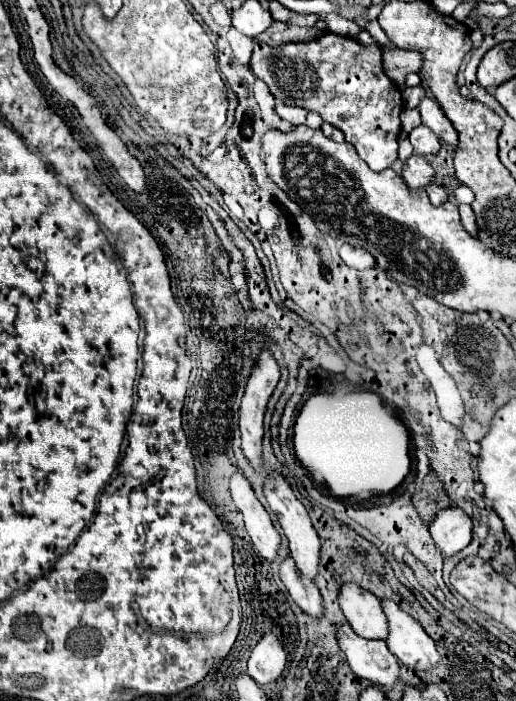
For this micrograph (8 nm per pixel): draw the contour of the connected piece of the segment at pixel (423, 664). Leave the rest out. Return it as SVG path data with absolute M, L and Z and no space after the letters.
M381 599L381 607L389 623L389 635L385 643L403 665L419 671L431 669L435 663L439 663L441 655L437 653L433 639L425 633L419 621L407 615L391 599Z

